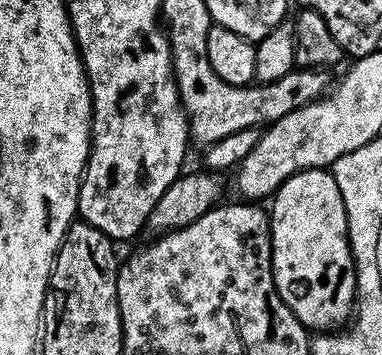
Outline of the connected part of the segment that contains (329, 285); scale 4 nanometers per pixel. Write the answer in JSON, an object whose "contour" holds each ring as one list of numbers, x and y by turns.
{"contour":[[299,170,279,186,272,203,274,208,269,209,270,265,280,298,306,329,314,331,315,328,318,334,329,333,326,332,329,328,341,329,356,308,358,274,350,250,344,198,340,186,336,186,333,171]]}

